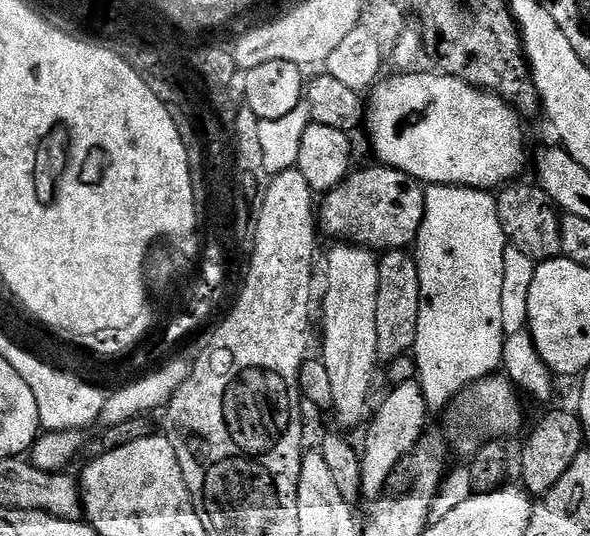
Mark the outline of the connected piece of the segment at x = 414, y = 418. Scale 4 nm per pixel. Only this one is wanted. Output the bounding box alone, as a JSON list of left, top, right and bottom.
[360,380,431,500]

